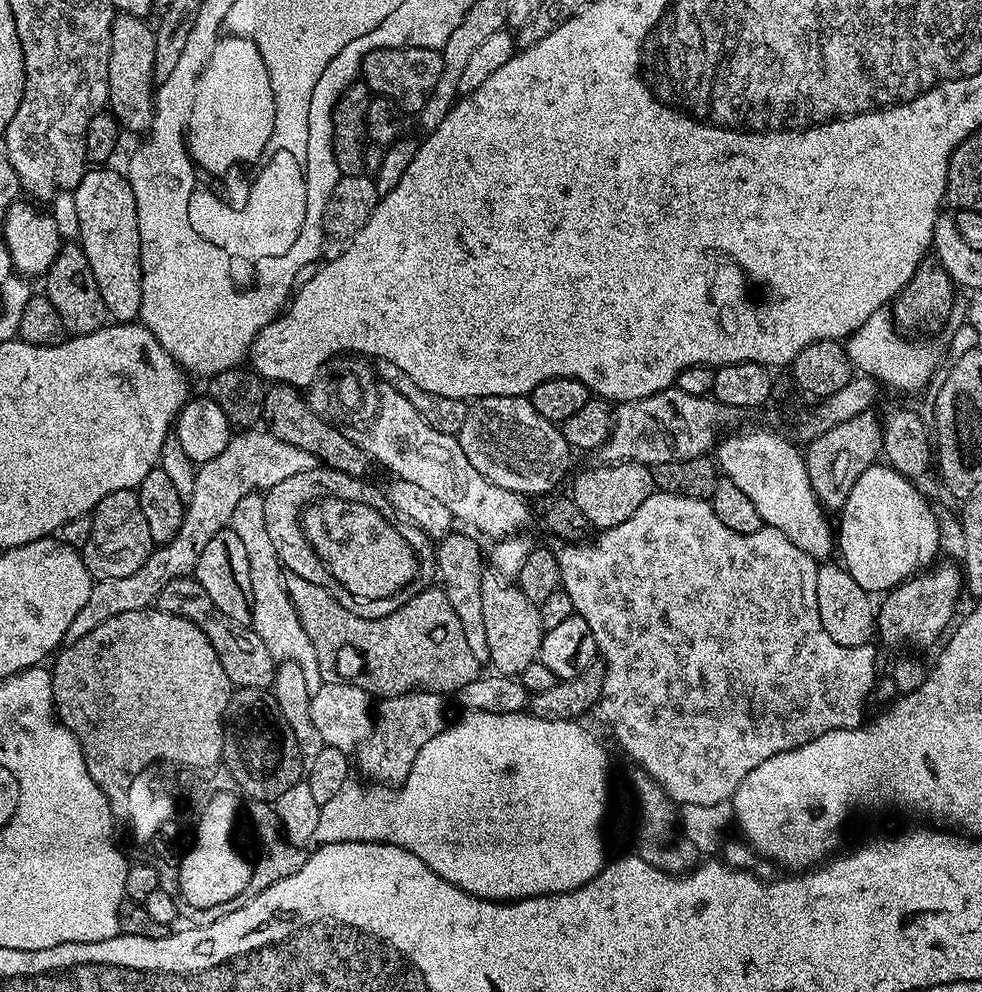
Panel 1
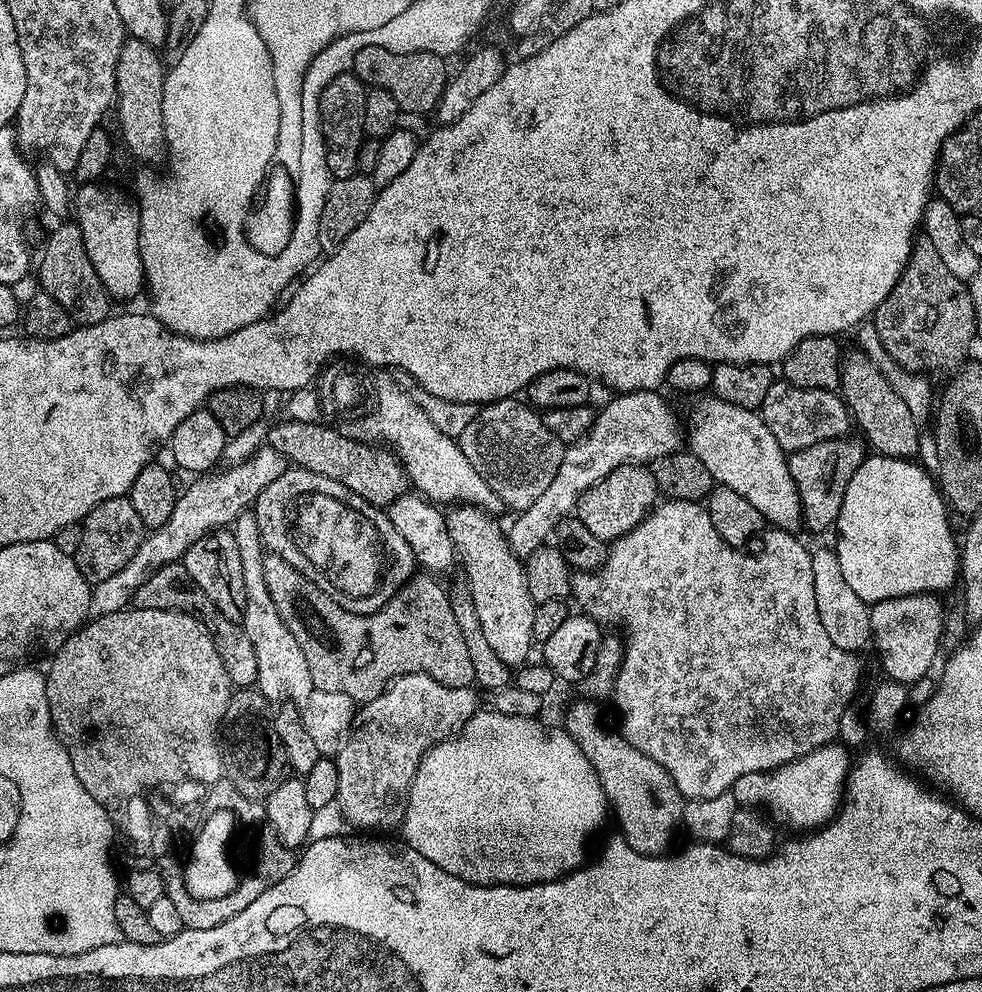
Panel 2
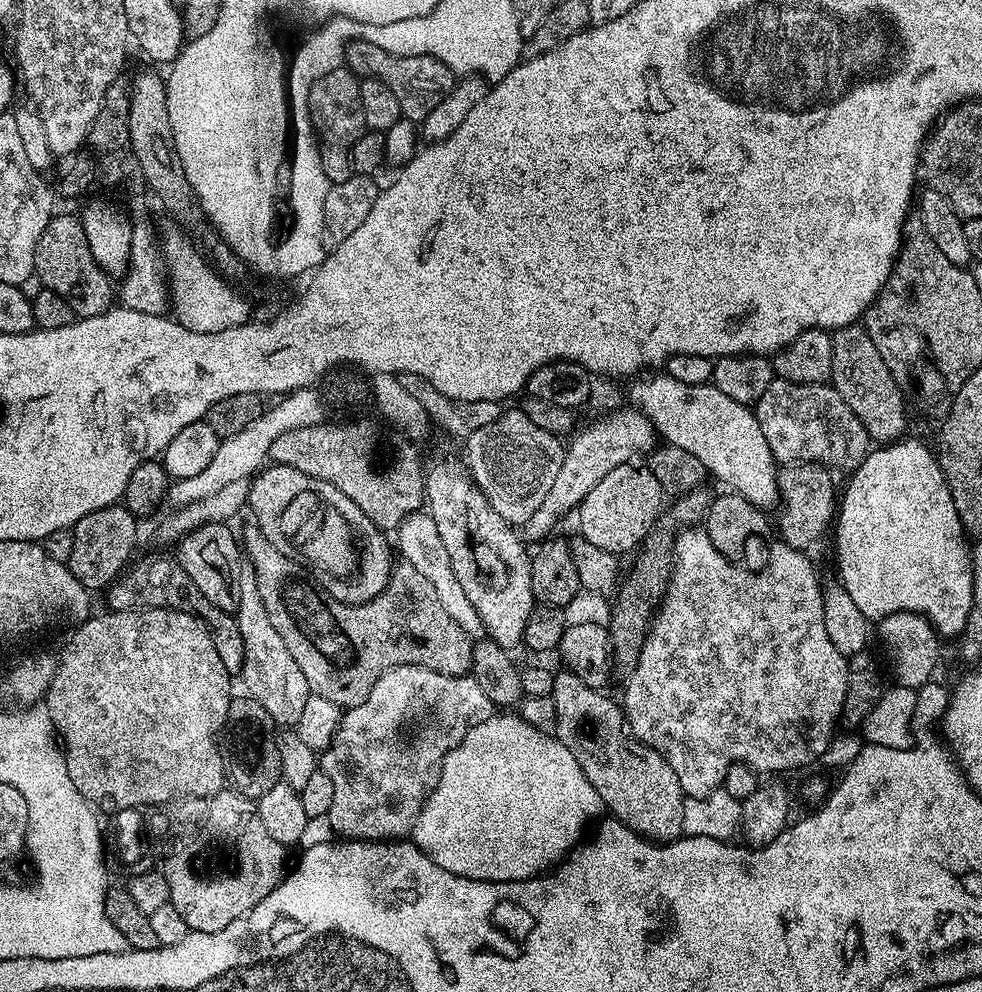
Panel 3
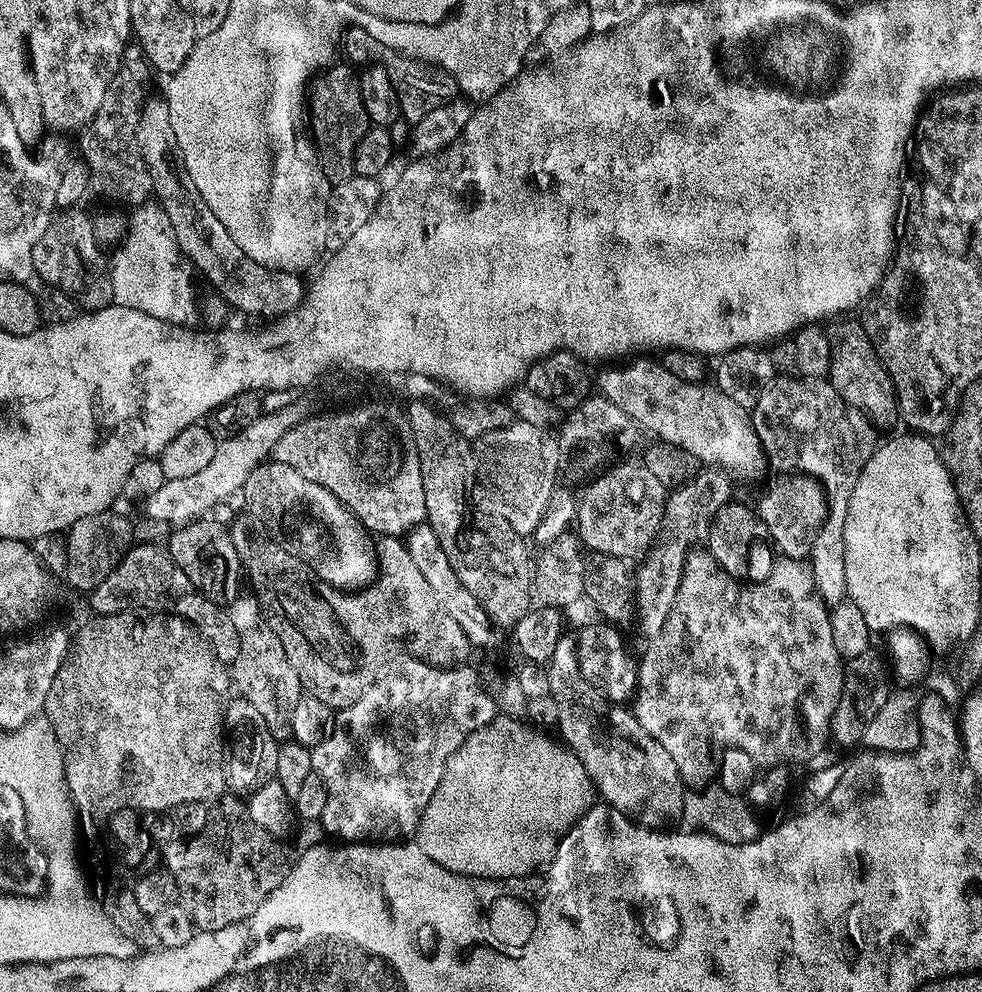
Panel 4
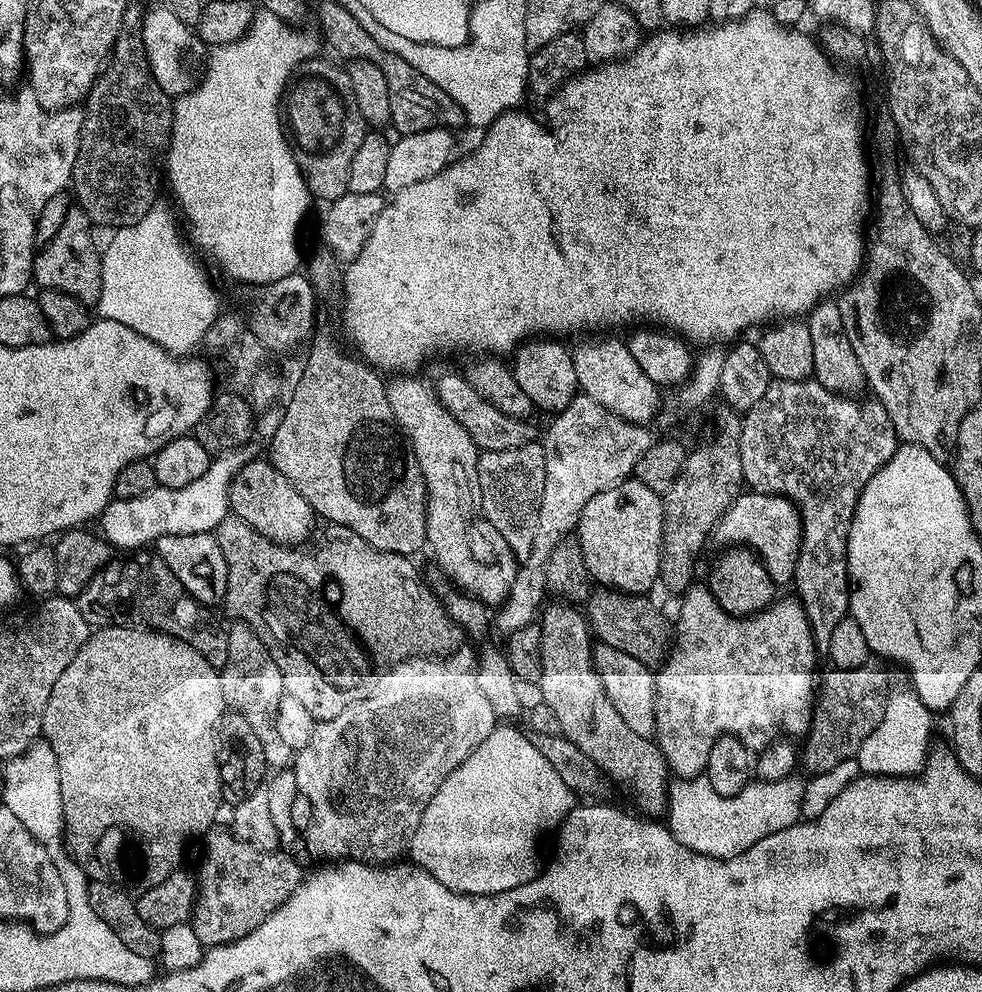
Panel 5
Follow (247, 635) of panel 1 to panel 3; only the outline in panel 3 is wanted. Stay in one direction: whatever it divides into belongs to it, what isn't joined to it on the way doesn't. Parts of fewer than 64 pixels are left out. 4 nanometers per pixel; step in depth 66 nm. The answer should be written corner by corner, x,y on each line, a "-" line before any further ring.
175,559
169,560
148,560
145,564
140,564
132,573
129,571
123,578
117,579
115,583
107,589
108,595
107,607
114,612
129,611
128,596
132,600
140,600
145,608
173,608
179,612
190,612
193,616
199,616
201,620
207,624
214,638
214,650
218,650
218,658
222,658
222,666
226,666
226,670
230,674
236,674
244,667
244,643
242,642
242,630
238,630
238,622
235,615
230,612
224,612
218,606
214,606
214,602
210,602
210,598
206,598
202,594
202,590
198,590
198,586
194,586
194,578
190,578
190,574
186,574
186,570
182,570
182,566

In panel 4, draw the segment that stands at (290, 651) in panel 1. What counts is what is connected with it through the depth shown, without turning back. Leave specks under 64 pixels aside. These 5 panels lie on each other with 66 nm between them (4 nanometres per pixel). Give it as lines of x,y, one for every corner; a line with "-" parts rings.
241,594
232,601
230,615
234,630
238,630
238,658
230,666
230,680
243,699
250,701
266,718
268,727
273,730
287,729
293,708
299,702
302,689
300,679
282,650
282,642
274,634
264,618
260,603
251,594

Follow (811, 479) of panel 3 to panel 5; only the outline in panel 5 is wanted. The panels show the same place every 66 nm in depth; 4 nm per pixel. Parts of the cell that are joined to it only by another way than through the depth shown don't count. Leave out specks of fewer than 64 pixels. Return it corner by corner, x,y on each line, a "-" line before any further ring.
744,490
722,514
711,533
711,539
720,544
732,544
728,546
747,546
764,565
773,584
791,585
800,553
800,509
786,496

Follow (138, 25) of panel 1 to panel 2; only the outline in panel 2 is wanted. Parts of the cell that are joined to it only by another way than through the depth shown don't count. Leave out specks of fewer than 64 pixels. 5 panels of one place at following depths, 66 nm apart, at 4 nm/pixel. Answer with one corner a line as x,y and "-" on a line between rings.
133,38
125,39
116,67
116,99
114,116
120,123
124,144
140,160
156,160
165,155
162,94
166,65
161,53
151,44

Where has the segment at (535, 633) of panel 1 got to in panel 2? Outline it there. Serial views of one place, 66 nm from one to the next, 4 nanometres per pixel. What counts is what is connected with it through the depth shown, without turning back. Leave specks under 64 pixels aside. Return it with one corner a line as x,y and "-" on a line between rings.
473,504
452,506
447,509
446,519
455,555
458,557
459,563
460,560
464,563
464,572
468,575
466,592
477,611
482,634
490,642
494,653
502,658
502,662
509,666
523,665
531,657
528,655
532,652
532,644
534,645
534,620
537,604
530,598
521,557
513,554
505,529
496,525
497,517
485,512
483,508
475,508

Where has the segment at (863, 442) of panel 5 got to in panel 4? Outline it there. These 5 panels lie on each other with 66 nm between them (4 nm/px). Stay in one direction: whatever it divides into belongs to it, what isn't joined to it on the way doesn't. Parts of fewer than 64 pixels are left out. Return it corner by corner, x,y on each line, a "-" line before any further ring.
777,378
770,386
766,386
766,390
762,390
762,398
758,398
756,405
750,409
750,415
760,451
769,469
777,468
775,471
780,474
813,476
824,485
824,495
828,497
828,514
810,541
806,560
810,565
812,580
816,584
816,595
825,605
841,604
846,599
846,562
844,561
846,510
850,504
854,482
858,482
858,474
862,474
862,466
870,462
870,458
877,450
877,425
856,408
849,406
824,378
819,380

